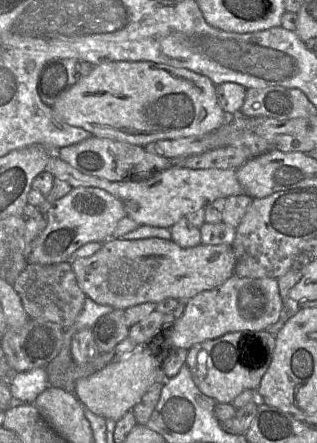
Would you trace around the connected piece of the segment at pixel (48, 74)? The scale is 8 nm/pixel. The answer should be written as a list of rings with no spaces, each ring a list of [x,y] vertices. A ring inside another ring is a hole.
[[[78,59],[51,60],[38,77],[38,94],[52,107],[72,86],[86,77],[94,66]]]

